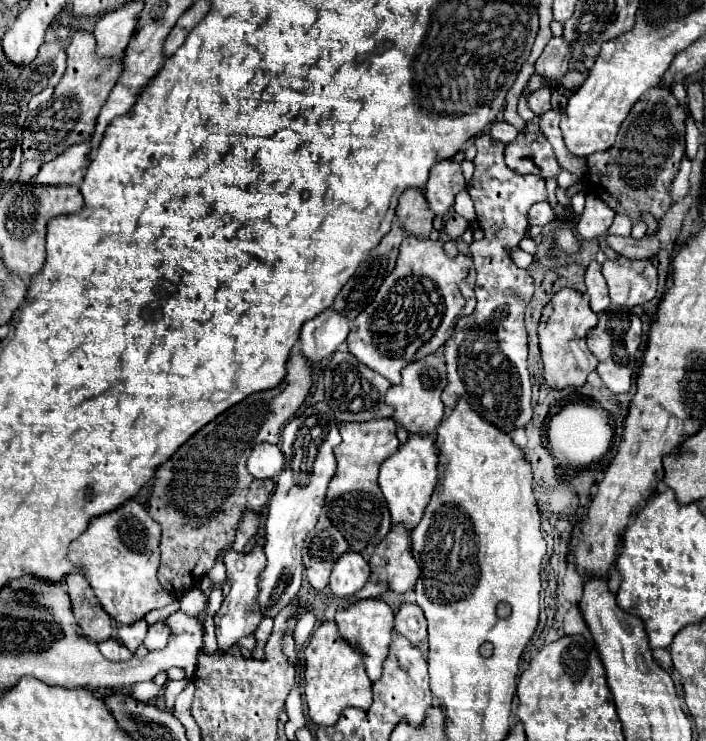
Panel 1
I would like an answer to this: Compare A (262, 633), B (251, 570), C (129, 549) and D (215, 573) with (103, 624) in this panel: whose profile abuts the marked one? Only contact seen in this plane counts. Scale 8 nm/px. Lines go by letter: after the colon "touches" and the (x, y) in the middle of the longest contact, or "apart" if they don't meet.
A: apart
B: apart
C: touches (96, 596)
D: apart

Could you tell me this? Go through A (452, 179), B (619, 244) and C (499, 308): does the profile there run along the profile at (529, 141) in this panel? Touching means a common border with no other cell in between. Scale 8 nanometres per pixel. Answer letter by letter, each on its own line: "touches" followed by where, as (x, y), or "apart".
A: apart
B: apart
C: touches (516, 171)

